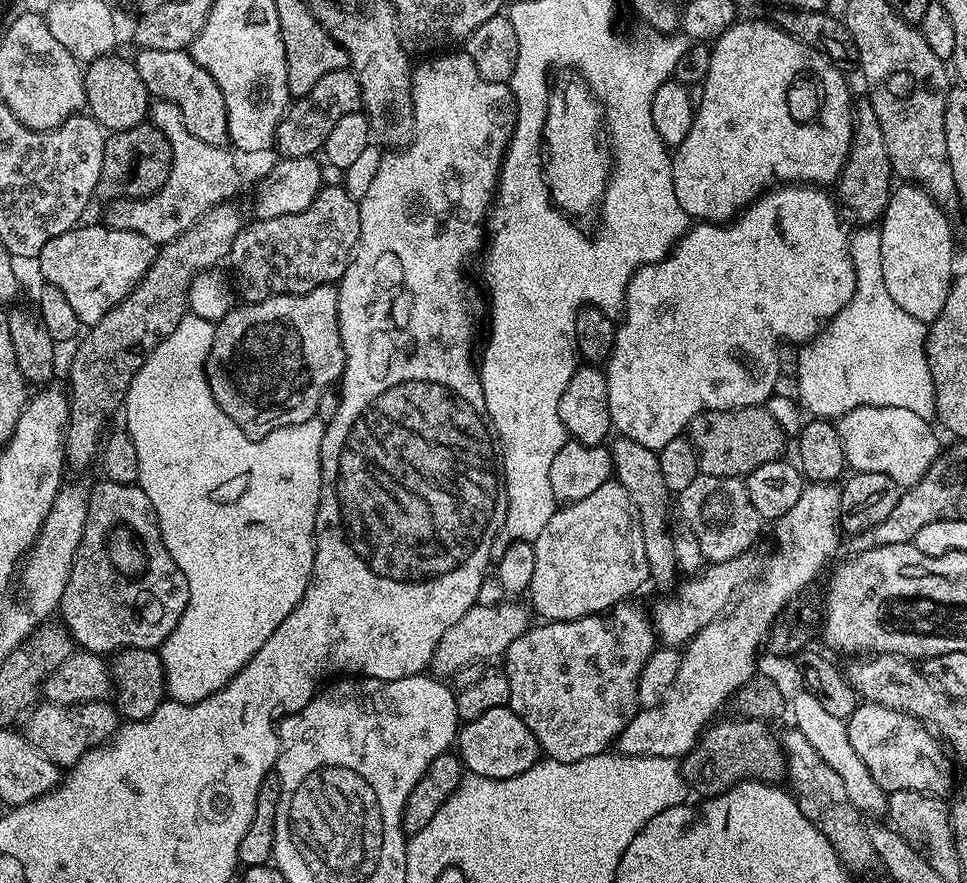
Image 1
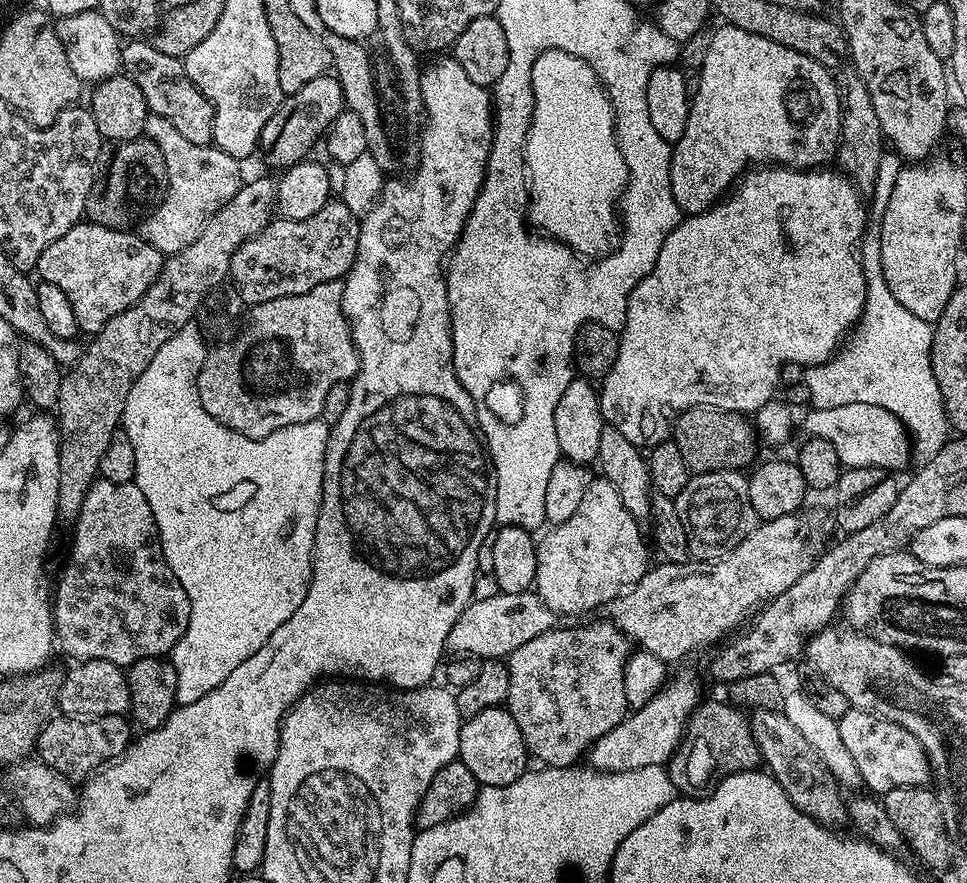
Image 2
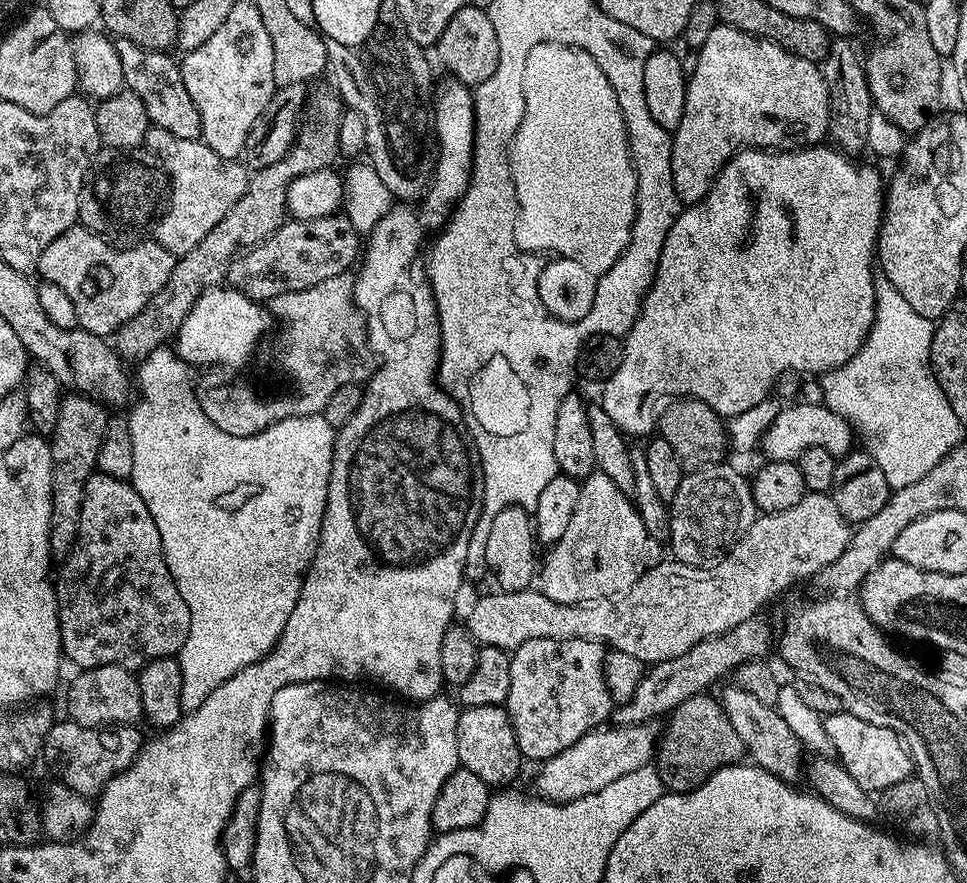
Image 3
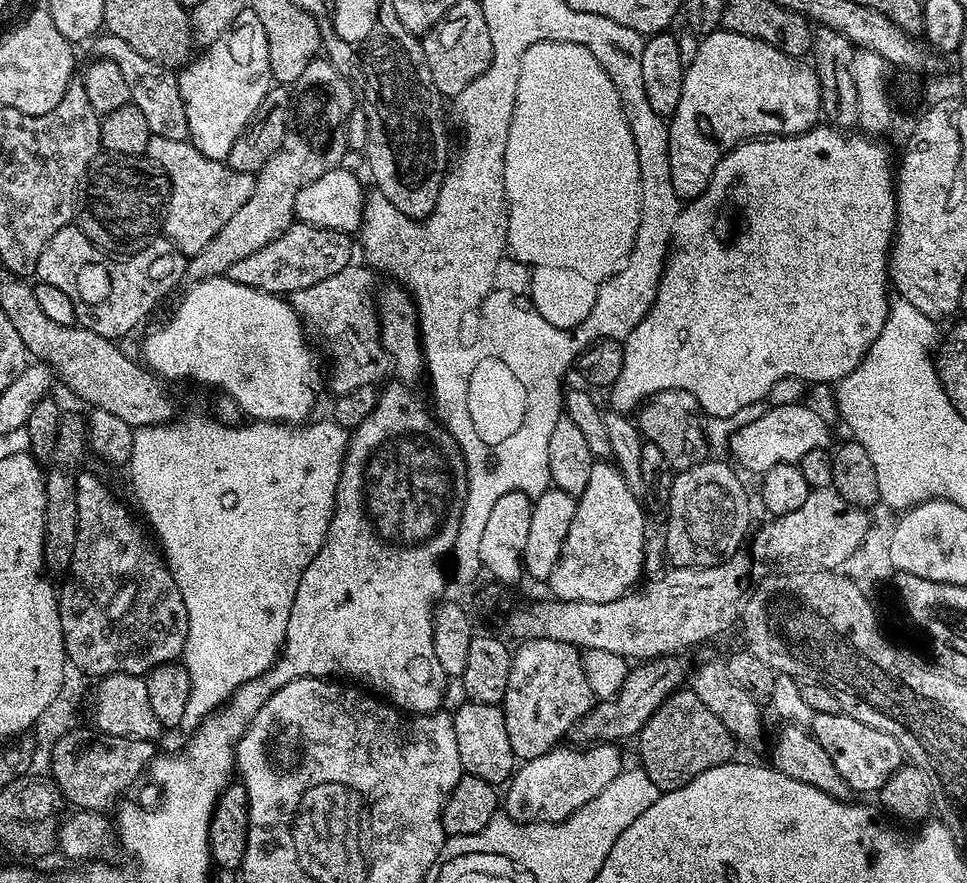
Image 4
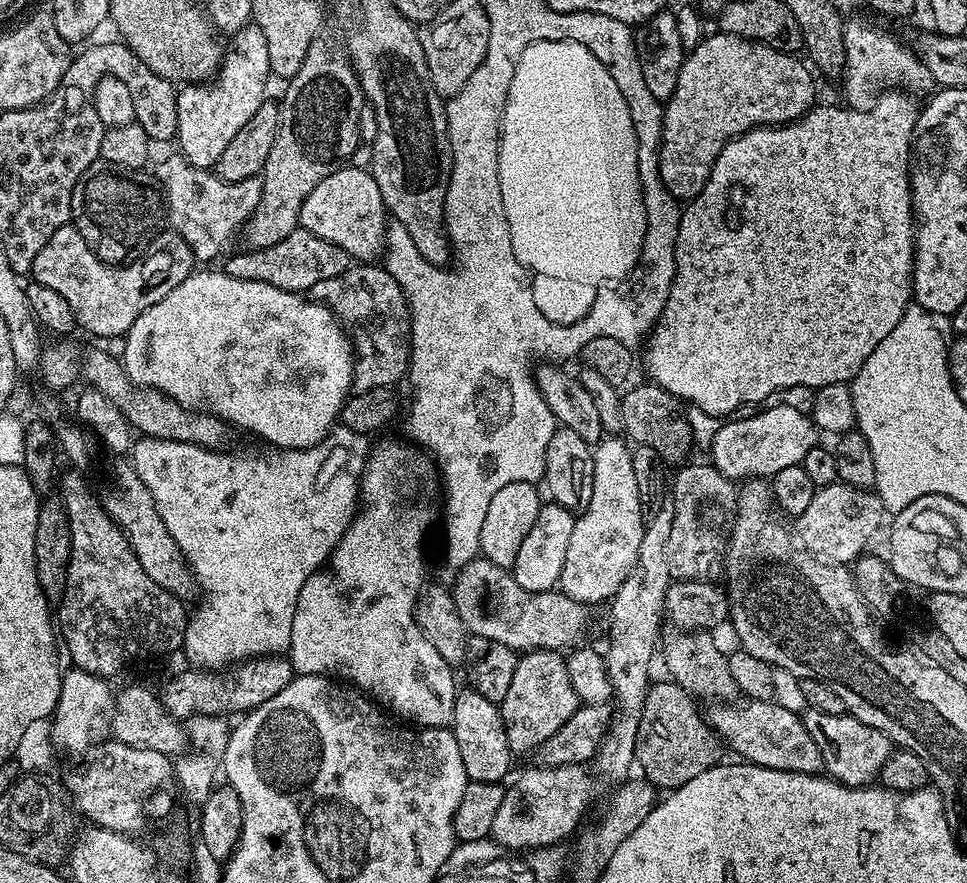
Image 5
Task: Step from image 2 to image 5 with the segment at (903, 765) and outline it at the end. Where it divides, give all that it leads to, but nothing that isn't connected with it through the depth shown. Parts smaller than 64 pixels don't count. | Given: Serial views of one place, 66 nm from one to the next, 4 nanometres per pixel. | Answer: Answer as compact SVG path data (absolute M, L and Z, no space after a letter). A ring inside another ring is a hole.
M808 708L802 719L806 730L810 730L810 738L814 738L818 750L822 750L824 772L847 788L871 785L879 777L882 766L886 766L886 758L890 758L894 750L892 741L886 734L882 734L882 730L874 730L874 726L866 726L866 722L853 716L826 714Z

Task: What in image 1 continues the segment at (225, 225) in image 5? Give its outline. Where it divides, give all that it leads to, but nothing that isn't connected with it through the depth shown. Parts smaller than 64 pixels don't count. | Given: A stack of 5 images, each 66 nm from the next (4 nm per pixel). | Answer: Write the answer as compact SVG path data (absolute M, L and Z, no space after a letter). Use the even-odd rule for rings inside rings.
M153 99L148 109L147 119L155 128L160 128L162 134L166 134L172 151L172 169L162 190L158 190L153 196L147 196L145 200L111 201L107 205L106 224L109 228L137 232L146 237L150 243L163 246L181 236L186 230L190 230L202 218L202 214L206 214L214 206L229 203L233 199L232 195L240 188L240 172L236 169L235 158L237 157L227 147L215 148L213 144L202 142L202 138L194 138L194 134L186 130L186 122L182 118L180 108L174 106L174 102Z

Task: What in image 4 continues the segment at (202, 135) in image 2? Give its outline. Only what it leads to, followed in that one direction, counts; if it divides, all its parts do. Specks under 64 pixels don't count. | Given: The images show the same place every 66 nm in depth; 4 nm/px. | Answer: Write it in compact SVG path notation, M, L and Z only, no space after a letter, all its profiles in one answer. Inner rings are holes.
M100 34L91 41L90 47L96 51L95 55L102 60L113 60L122 70L122 78L130 86L132 95L131 103L146 114L146 126L150 126L152 135L162 138L174 138L175 140L188 140L188 123L186 122L186 106L182 102L182 90L178 90L176 81L177 73L164 64L150 62L134 50L122 38L111 34Z

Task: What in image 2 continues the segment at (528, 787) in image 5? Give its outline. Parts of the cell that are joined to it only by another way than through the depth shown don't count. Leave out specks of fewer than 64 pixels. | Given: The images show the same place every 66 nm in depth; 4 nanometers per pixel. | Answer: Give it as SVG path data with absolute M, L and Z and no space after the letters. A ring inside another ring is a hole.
M673 675L646 706L629 711L610 734L602 734L590 749L591 767L597 772L642 770L642 766L664 766L676 755L676 749L688 731L688 719L701 703L702 695L692 680Z

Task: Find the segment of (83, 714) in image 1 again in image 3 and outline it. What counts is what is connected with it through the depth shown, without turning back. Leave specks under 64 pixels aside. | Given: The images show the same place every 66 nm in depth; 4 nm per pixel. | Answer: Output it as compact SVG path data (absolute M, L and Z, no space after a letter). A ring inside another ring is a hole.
M70 718L64 721L53 723L52 729L46 734L44 739L43 759L48 759L48 764L57 772L59 783L64 784L70 790L74 790L85 798L96 798L100 795L100 789L105 788L114 778L117 772L126 770L134 762L134 758L140 753L141 748L146 743L146 736L139 732L136 726L116 726L111 730L101 730L100 728L87 728L81 724L75 724Z

